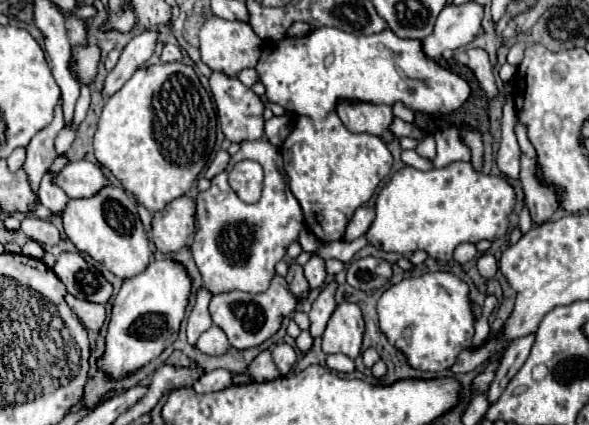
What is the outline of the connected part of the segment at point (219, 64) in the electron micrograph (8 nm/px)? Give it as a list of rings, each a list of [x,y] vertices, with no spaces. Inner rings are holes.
[[[211,16],[201,32],[199,32],[199,40],[201,40],[201,58],[203,62],[213,70],[213,72],[223,72],[227,76],[237,76],[241,70],[245,68],[253,68],[259,62],[261,56],[261,40],[259,36],[251,30],[249,24],[245,22],[229,22],[229,20],[221,20],[217,16]]]

